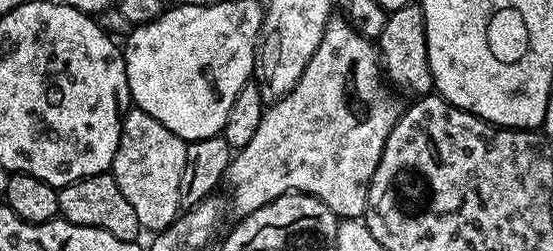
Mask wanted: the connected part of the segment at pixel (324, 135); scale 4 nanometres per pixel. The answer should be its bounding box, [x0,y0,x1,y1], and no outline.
[224,17,404,219]

